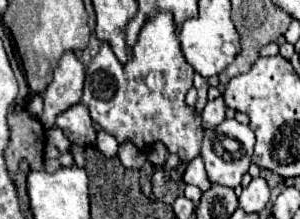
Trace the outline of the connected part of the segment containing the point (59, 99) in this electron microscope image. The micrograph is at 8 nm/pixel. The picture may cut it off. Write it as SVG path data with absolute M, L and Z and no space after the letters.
M65 52L53 70L53 80L43 94L43 116L41 122L45 130L53 128L53 120L65 108L77 104L83 92L85 66L77 52Z

